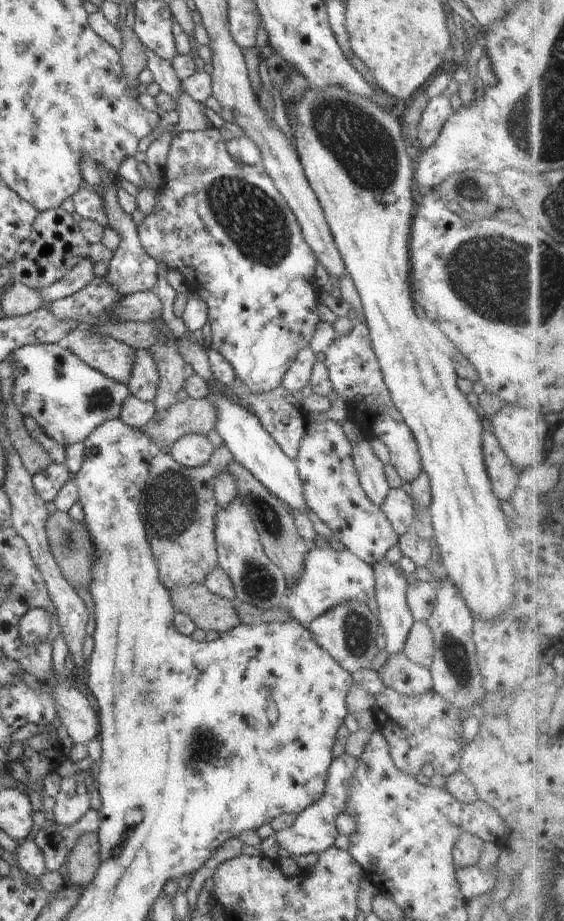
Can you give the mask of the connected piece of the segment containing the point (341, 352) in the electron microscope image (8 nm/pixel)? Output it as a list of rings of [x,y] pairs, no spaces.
[[[353,315],[352,321],[354,328],[350,330],[350,334],[336,337],[321,357],[328,370],[332,390],[336,397],[344,398],[348,414],[352,414],[352,420],[363,433],[384,442],[390,452],[389,463],[394,466],[400,478],[404,482],[414,482],[423,471],[418,444],[392,402],[376,353],[371,345],[368,325],[358,321]]]

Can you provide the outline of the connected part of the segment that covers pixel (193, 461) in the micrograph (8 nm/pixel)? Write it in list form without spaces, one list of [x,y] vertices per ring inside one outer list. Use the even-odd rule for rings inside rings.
[[[192,433],[176,440],[168,452],[178,464],[186,468],[200,468],[210,460],[214,449],[206,435]]]

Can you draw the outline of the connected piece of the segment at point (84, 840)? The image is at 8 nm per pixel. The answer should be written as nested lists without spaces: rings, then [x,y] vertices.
[[[97,832],[82,834],[66,859],[68,884],[76,888],[86,888],[100,866],[100,844]]]

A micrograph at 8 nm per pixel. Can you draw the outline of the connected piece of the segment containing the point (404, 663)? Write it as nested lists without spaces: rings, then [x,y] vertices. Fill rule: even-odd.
[[[404,650],[396,656],[388,656],[384,666],[376,673],[386,687],[404,696],[422,696],[433,690],[432,674],[429,668],[412,662],[404,654]]]

